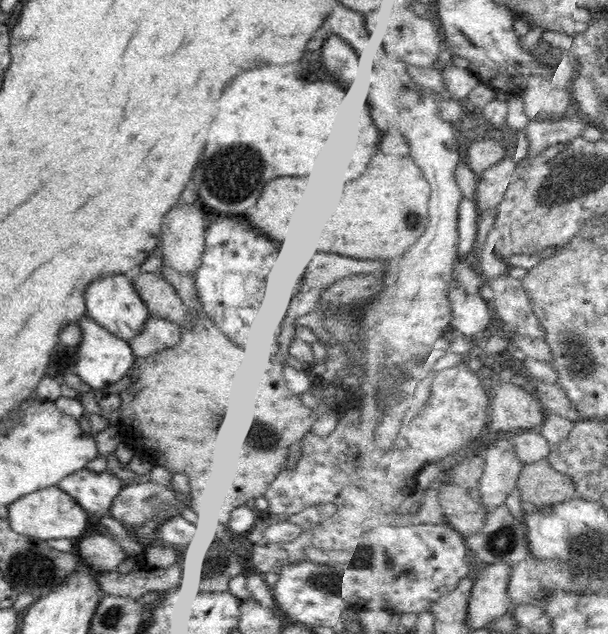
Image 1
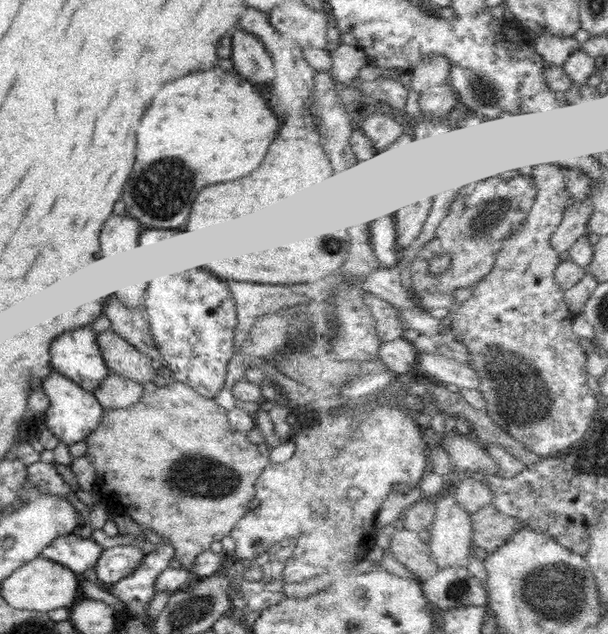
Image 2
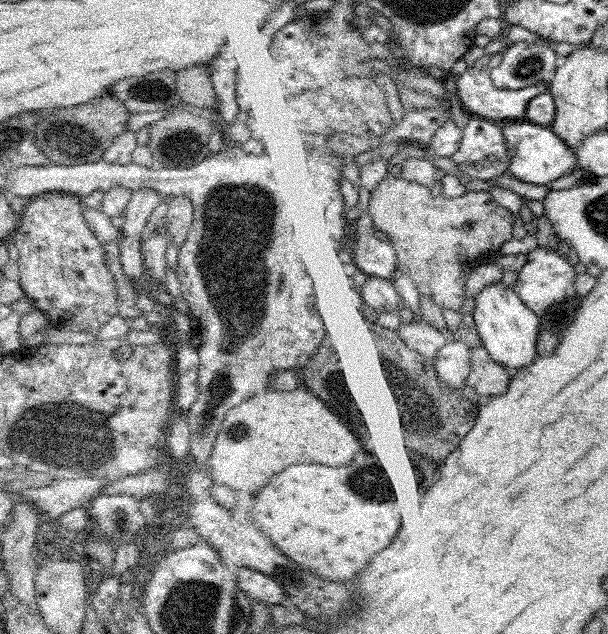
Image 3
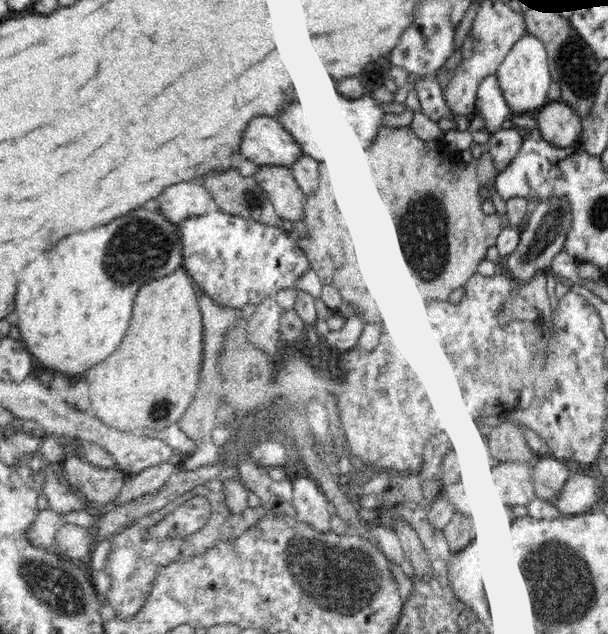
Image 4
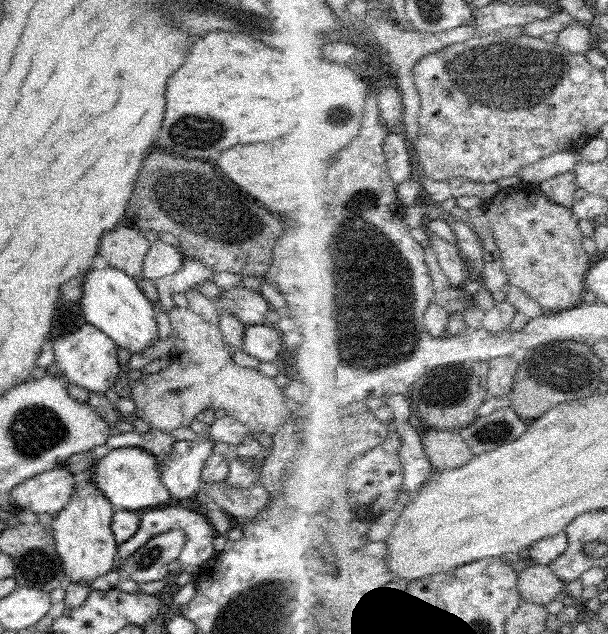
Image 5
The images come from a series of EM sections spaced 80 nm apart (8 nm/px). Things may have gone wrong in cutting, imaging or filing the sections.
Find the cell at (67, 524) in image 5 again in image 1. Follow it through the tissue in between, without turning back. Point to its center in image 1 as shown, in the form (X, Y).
(52, 629)

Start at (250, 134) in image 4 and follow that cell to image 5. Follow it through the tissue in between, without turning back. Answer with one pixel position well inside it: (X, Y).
(111, 301)

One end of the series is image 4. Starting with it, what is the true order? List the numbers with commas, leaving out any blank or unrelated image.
4, 2, 1, 3, 5

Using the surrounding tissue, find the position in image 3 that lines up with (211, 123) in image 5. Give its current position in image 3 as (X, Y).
(358, 489)

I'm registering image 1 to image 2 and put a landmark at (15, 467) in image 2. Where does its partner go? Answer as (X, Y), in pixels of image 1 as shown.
(34, 399)

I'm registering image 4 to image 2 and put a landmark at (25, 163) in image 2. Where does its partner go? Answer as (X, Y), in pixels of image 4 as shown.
(95, 119)

